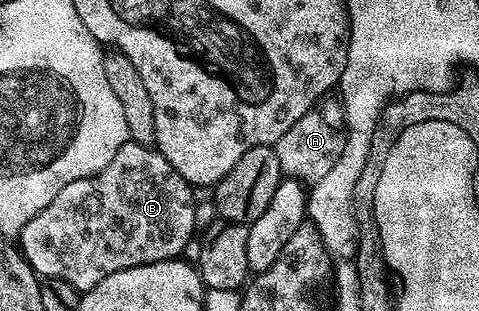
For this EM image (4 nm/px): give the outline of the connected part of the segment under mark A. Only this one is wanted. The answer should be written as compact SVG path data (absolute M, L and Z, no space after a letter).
M325 96L316 105L311 106L294 124L294 128L289 128L284 135L276 141L275 151L278 156L280 173L286 178L297 178L299 182L305 184L315 184L338 164L338 156L346 148L346 123L344 120L344 107L336 96Z

